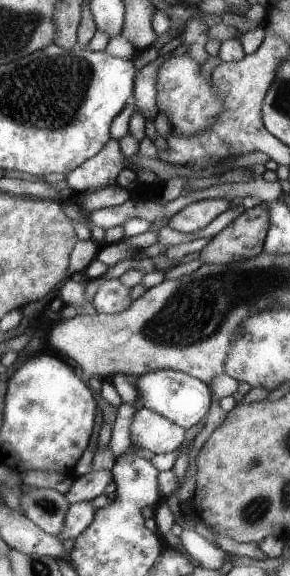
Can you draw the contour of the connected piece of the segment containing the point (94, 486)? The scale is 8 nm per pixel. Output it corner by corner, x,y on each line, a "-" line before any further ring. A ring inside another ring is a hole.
98,470
75,476
72,487
65,493
66,501
71,506
78,502
90,502
103,493
106,486
113,480
113,473

